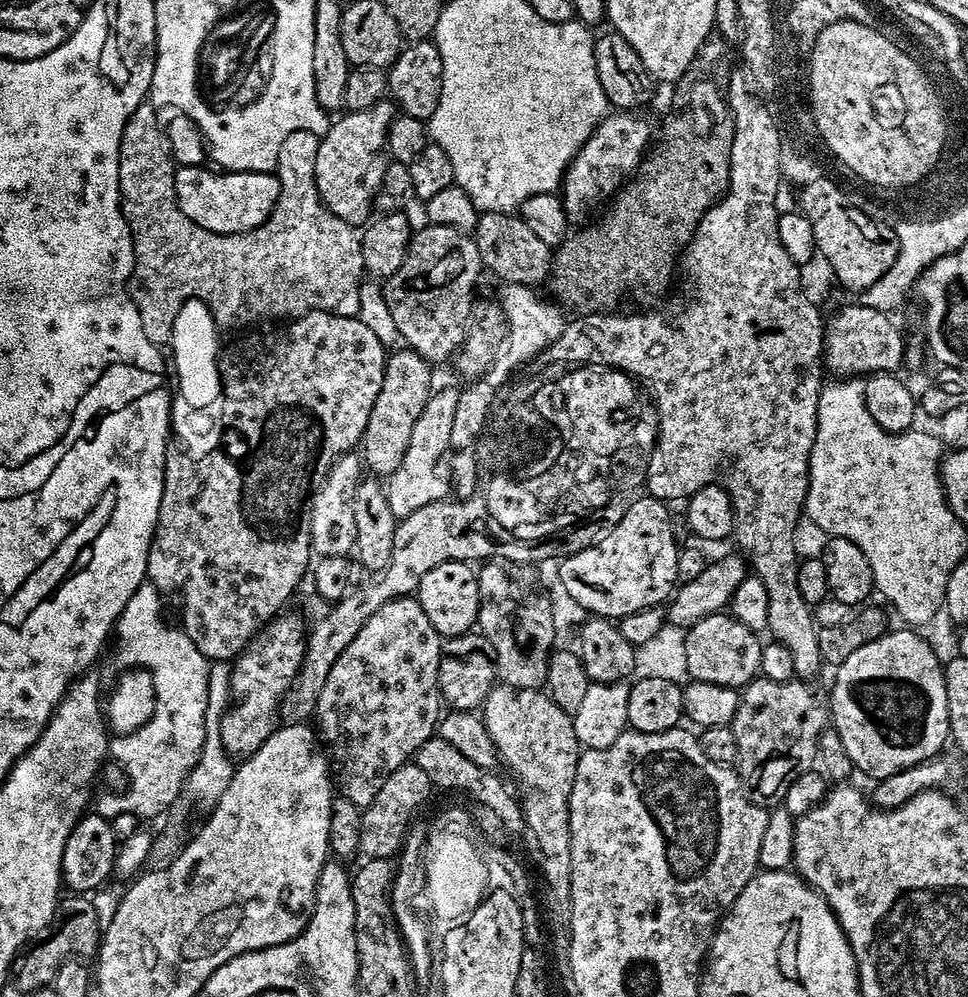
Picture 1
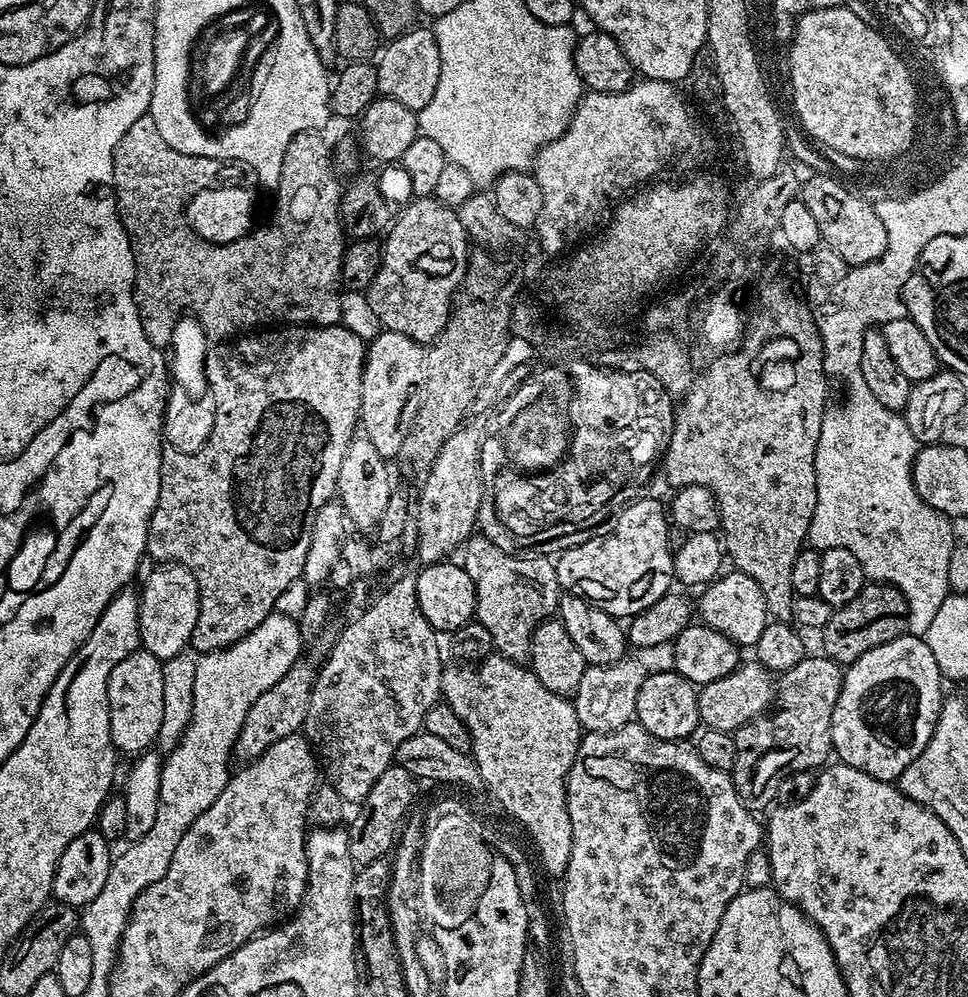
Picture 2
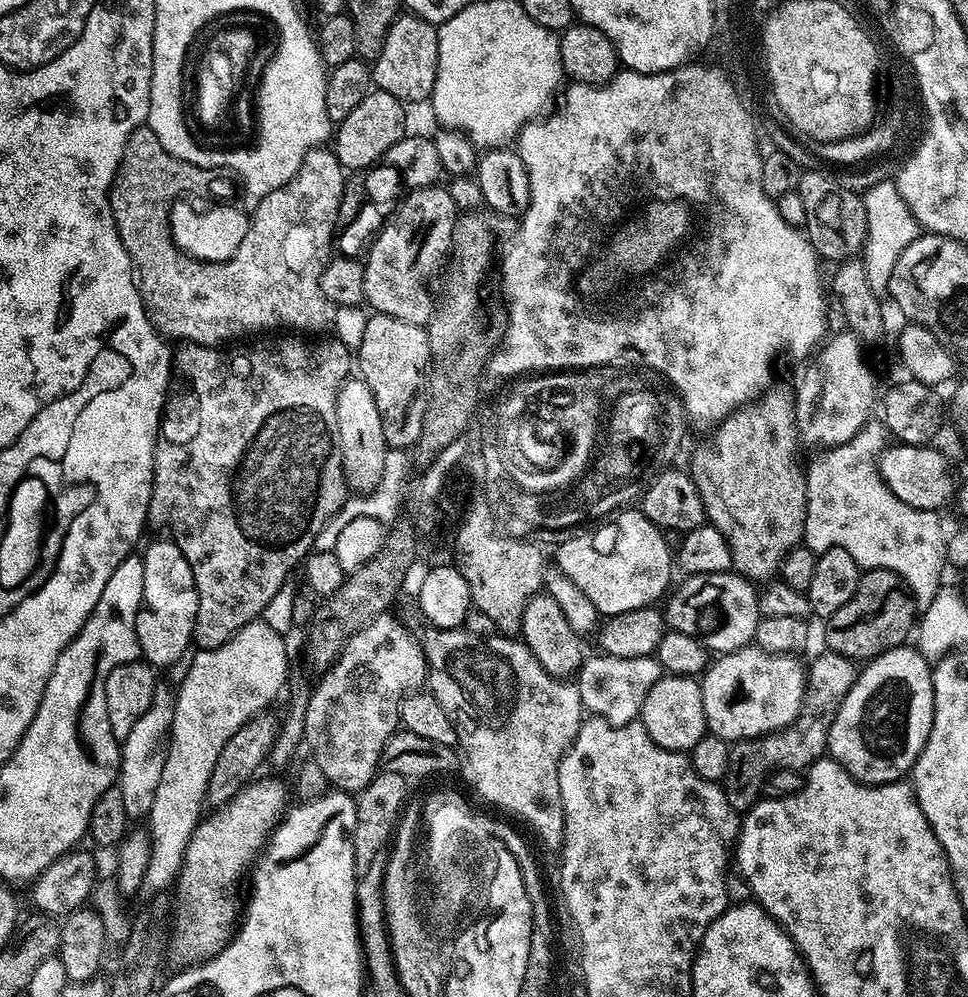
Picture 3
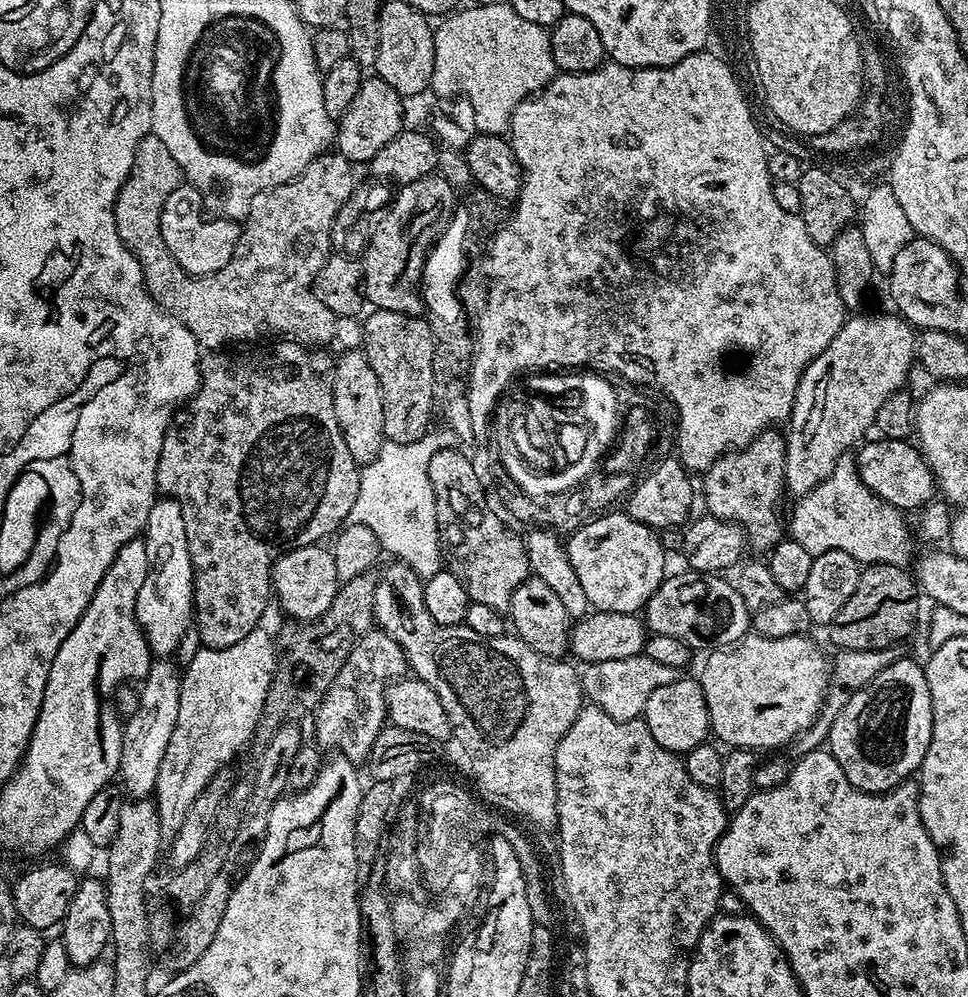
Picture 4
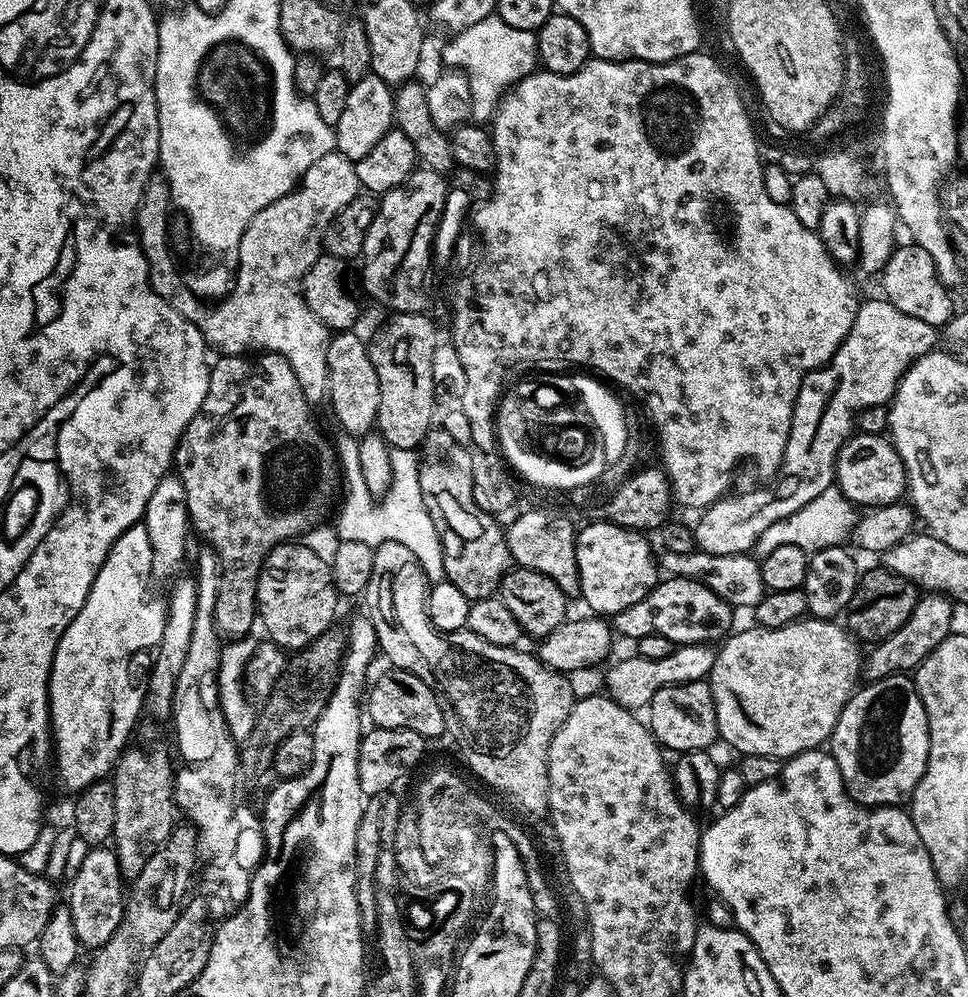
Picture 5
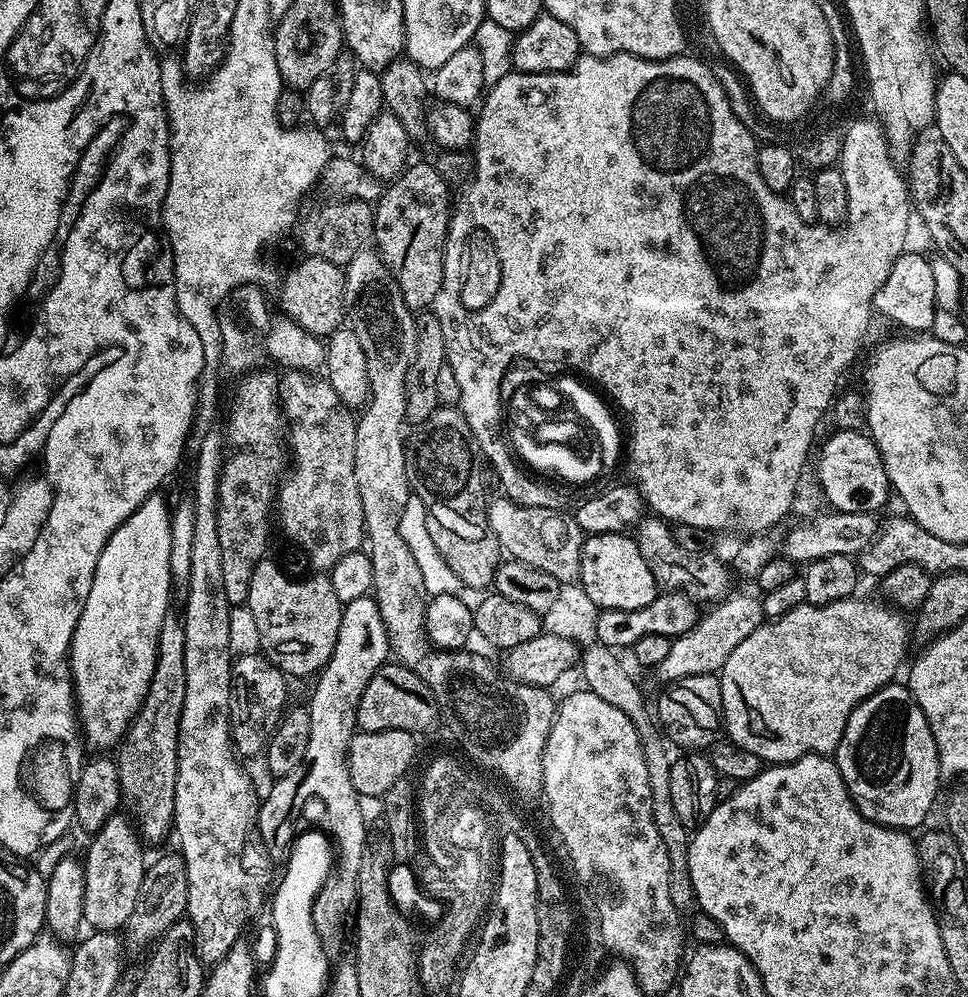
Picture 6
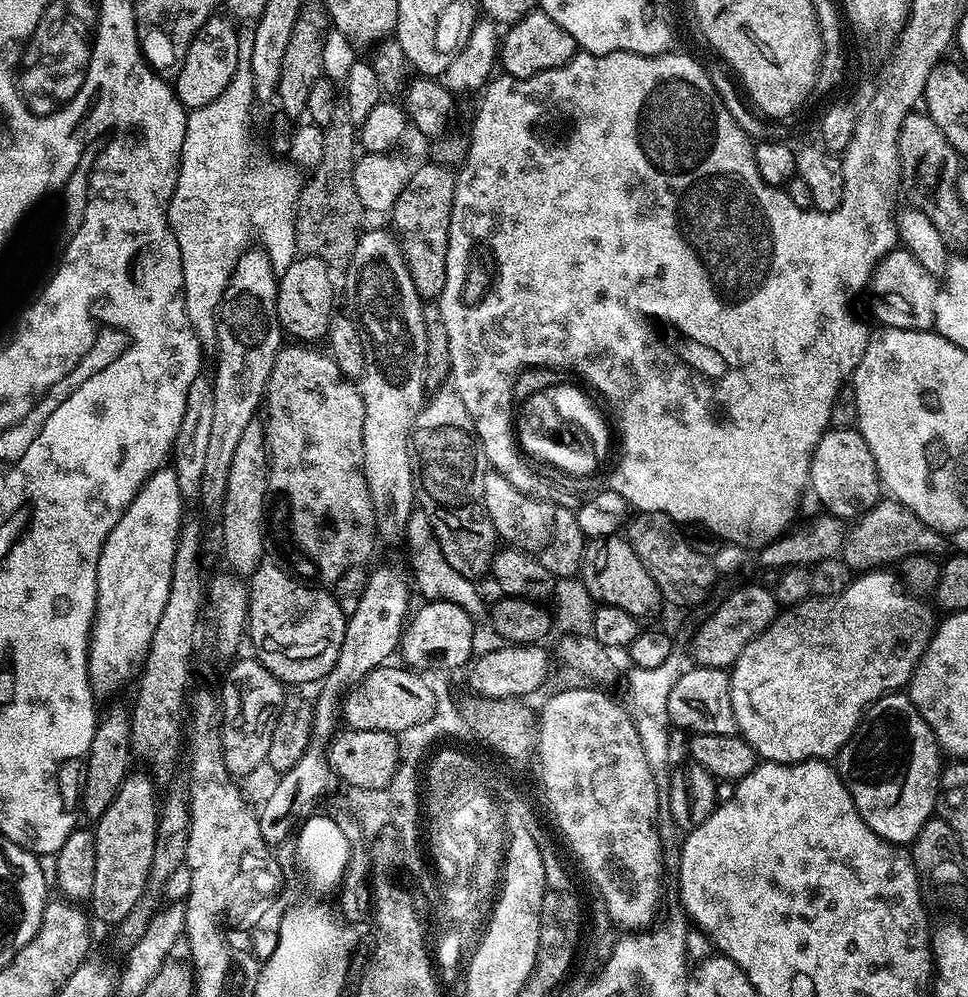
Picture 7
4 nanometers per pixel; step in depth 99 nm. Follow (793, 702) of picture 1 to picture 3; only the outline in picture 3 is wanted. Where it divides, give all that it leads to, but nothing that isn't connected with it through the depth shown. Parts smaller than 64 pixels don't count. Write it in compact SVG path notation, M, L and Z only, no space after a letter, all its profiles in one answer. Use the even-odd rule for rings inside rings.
M821 650L806 668L804 685L804 707L801 714L787 728L755 736L753 740L737 740L730 747L730 770L722 781L724 793L730 806L743 814L761 799L768 777L778 770L806 770L825 755L828 746L828 731L837 710L842 706L846 694L854 686L858 668L842 654Z

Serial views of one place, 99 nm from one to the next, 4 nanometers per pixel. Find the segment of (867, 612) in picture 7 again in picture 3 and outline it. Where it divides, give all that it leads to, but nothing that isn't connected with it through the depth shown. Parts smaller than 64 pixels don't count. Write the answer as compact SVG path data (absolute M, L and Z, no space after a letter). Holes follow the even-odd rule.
M749 646L733 652L717 655L702 673L700 689L702 690L702 706L706 710L708 732L711 735L729 742L737 740L753 740L755 736L765 736L767 732L776 732L779 728L787 728L800 716L804 707L804 685L806 668L799 664L795 655L779 656L766 650Z

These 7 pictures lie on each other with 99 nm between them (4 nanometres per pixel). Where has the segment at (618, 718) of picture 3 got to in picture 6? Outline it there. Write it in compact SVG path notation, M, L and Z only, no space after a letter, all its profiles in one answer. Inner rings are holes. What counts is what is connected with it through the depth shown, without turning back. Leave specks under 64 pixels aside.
M732 594L709 608L712 609L705 616L703 613L686 635L673 639L670 654L666 654L666 659L654 669L654 676L664 680L663 682L671 682L687 676L710 676L719 673L726 658L734 654L734 646L738 646L738 642L746 642L746 638L750 638L750 634L754 634L754 630L758 630L766 620L757 597Z

